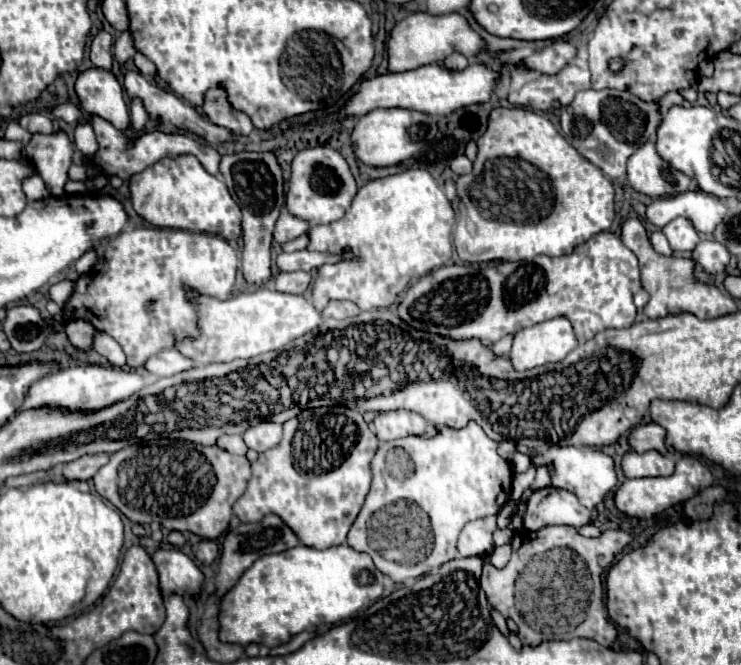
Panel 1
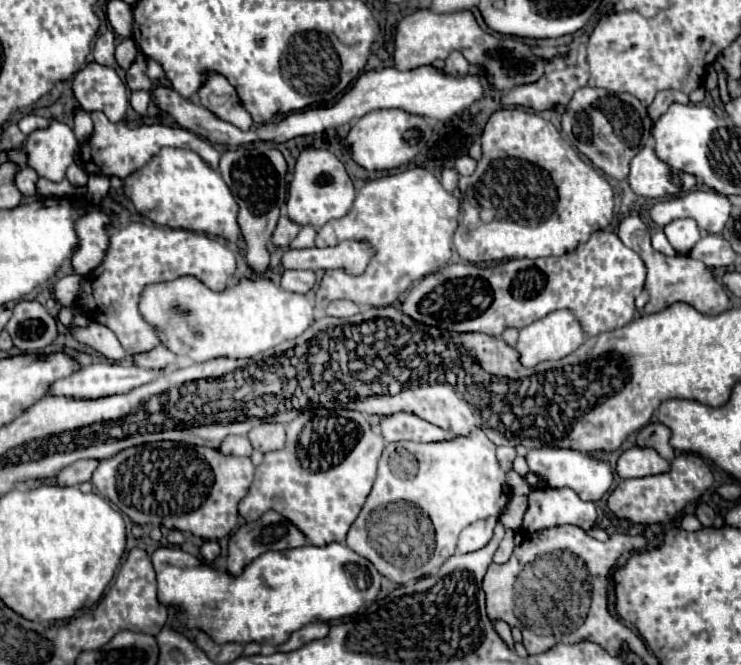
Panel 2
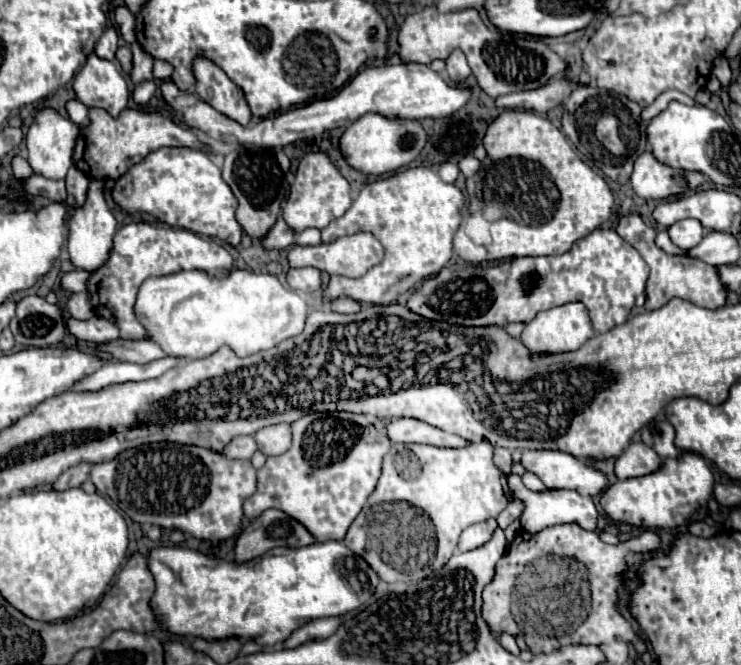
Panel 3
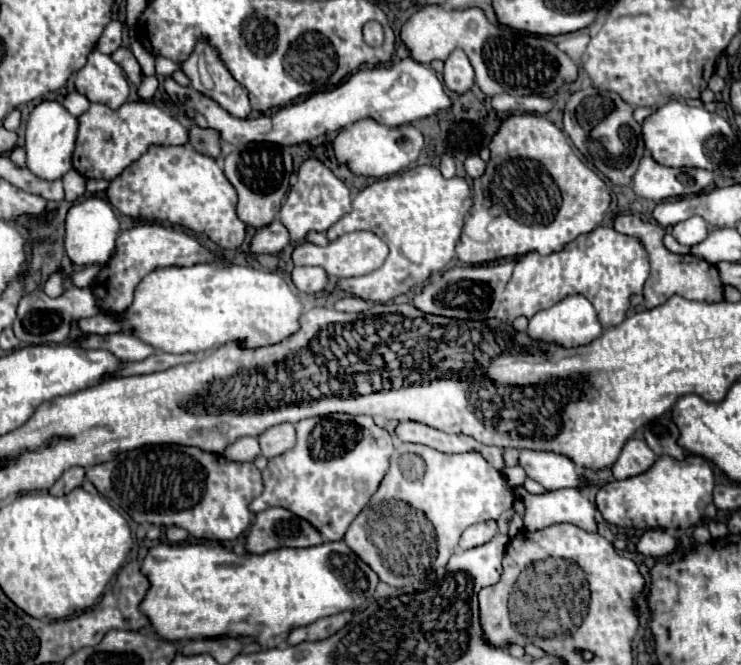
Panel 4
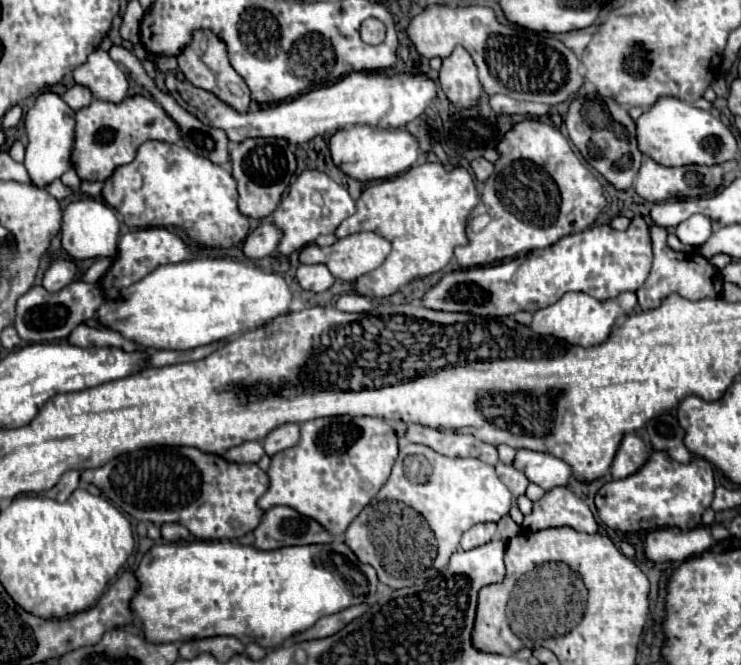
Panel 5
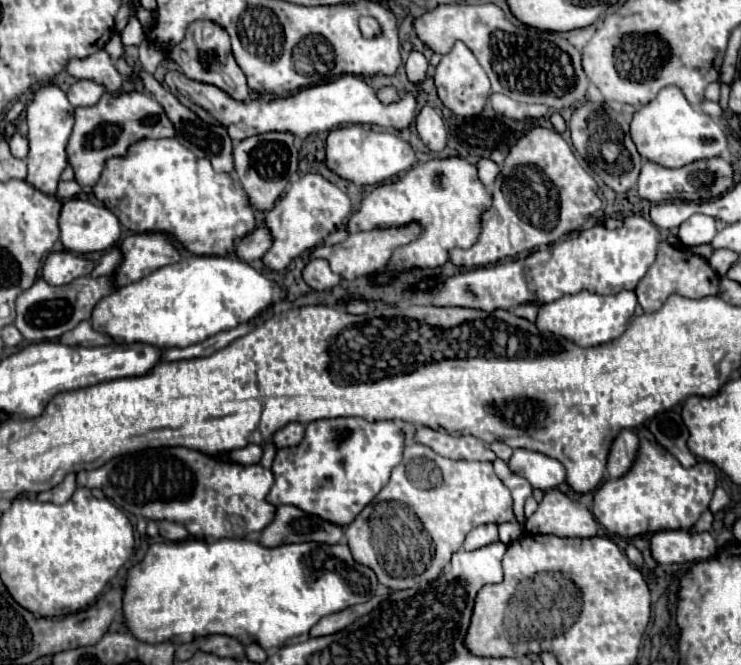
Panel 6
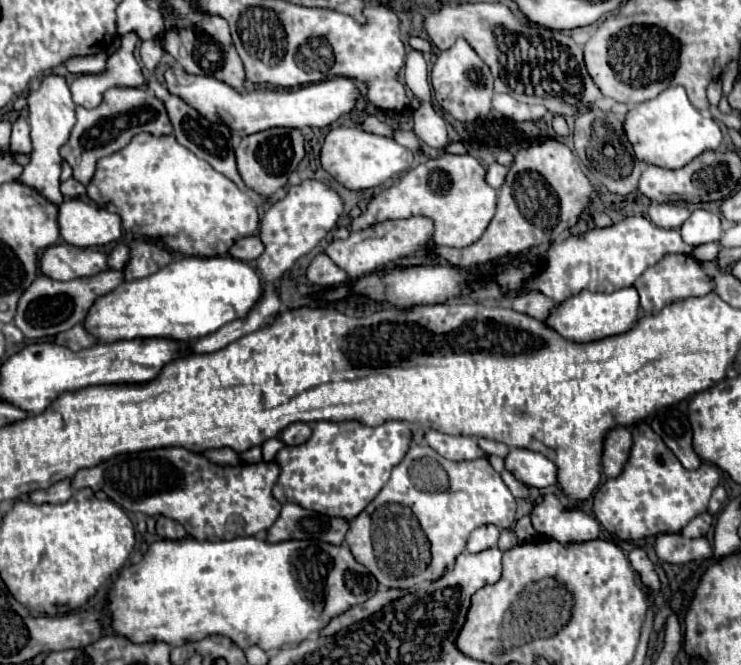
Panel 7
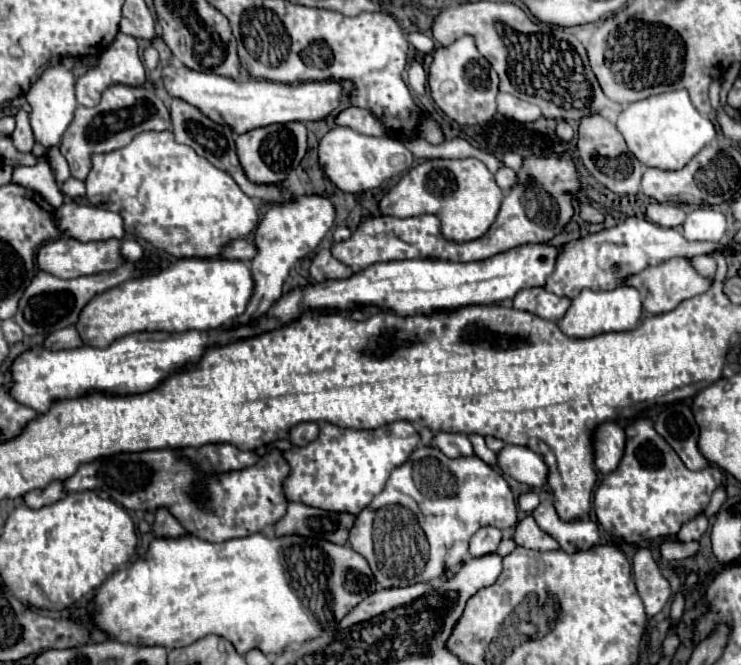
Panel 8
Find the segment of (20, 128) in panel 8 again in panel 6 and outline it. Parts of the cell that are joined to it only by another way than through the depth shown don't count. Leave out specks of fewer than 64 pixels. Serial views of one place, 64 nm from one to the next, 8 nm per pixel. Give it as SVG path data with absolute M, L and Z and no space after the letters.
M16 132L12 136L12 140L10 140L10 152L16 158L26 158L26 154L28 154L28 140L20 132Z

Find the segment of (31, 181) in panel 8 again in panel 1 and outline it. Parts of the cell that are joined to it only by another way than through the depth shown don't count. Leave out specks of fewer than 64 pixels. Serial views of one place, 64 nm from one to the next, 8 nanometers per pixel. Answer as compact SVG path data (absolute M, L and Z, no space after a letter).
M60 130L52 136L34 134L26 146L26 154L52 196L62 196L68 182L68 166L72 164L72 144L66 132Z

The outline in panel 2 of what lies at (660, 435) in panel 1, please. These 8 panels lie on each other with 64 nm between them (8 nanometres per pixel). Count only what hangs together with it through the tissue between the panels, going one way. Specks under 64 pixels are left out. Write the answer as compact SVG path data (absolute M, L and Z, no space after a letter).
M650 422L636 434L636 446L654 448L662 458L672 460L674 458L674 450L668 444L668 438L670 438L670 430L664 424Z

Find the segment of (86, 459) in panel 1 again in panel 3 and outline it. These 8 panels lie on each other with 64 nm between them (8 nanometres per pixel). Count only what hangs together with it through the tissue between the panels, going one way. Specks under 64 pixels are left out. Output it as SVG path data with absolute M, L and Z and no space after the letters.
M80 462L80 464L68 468L66 472L62 472L62 474L58 476L58 480L52 484L52 488L54 488L54 490L76 488L76 486L80 486L82 482L88 480L90 470L92 470L92 464L88 464L88 462Z

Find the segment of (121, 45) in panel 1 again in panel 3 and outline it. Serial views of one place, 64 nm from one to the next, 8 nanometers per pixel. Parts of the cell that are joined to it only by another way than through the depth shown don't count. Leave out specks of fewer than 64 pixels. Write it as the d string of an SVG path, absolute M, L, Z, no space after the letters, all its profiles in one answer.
M120 46L118 52L116 52L116 60L120 62L124 72L130 72L132 70L132 50L130 50L130 46Z

